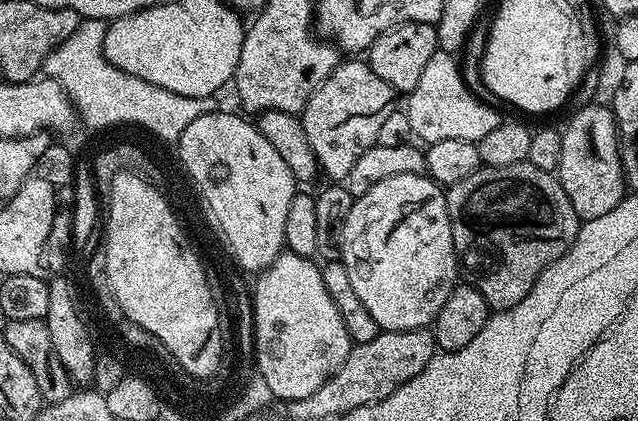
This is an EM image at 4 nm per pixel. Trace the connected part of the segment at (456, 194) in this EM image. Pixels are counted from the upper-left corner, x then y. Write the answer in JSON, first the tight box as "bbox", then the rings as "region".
{"bbox":[445,163,580,311],"region":[[[528,163],[491,169],[483,167],[468,175],[468,179],[460,179],[460,183],[449,186],[445,194],[454,251],[458,254],[461,272],[470,276],[467,278],[494,311],[516,307],[516,303],[532,291],[538,276],[568,251],[578,234],[580,218],[572,203],[568,203],[568,195],[557,176]]]}

